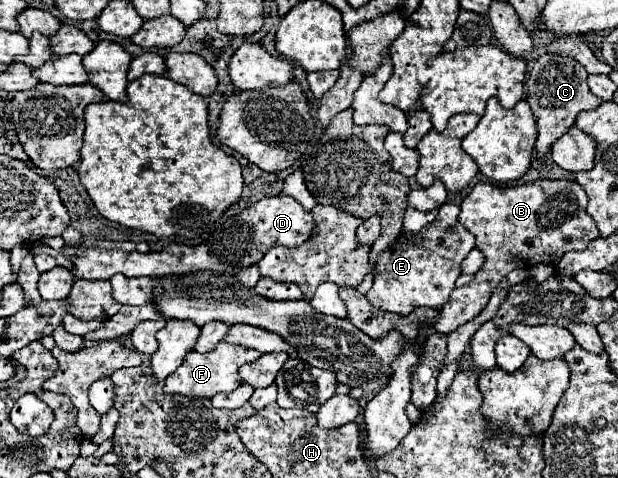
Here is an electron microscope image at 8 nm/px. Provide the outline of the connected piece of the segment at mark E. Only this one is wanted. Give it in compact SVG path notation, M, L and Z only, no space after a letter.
M442 204L432 224L416 234L402 232L384 254L378 254L374 286L366 294L372 306L406 316L420 306L440 308L448 300L454 282L460 276L460 262L474 248L472 234L458 222L458 210L458 204Z

